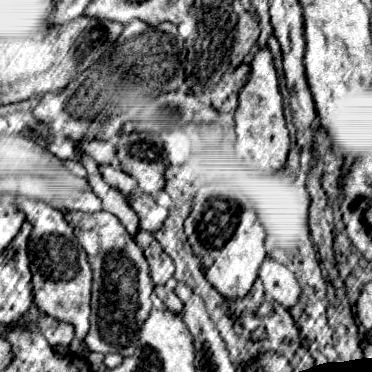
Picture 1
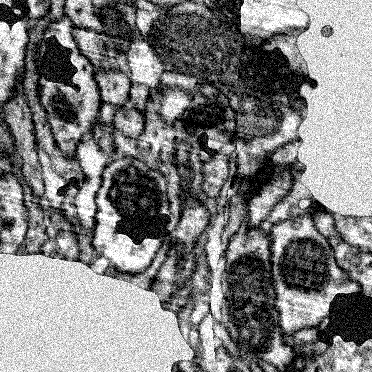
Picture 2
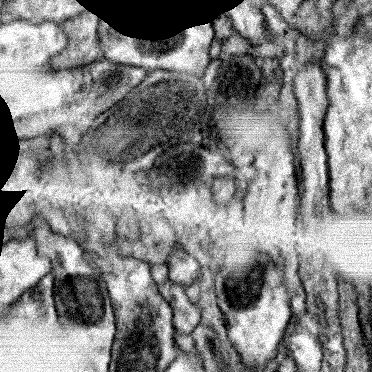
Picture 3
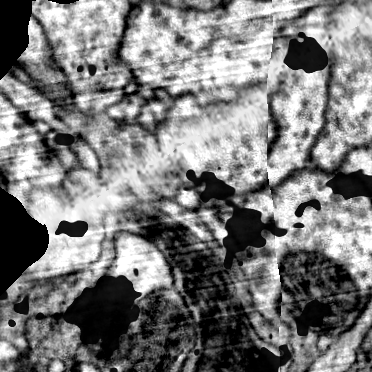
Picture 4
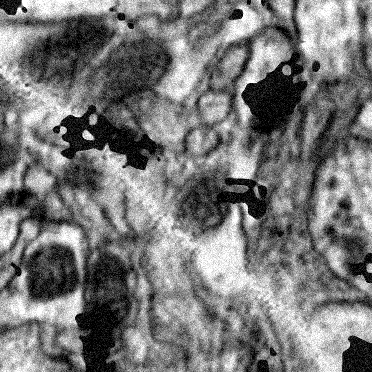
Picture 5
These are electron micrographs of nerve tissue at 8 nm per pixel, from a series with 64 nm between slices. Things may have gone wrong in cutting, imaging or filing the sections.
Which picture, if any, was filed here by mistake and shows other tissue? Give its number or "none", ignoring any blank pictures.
4

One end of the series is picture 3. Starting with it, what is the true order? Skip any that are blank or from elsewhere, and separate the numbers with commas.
3, 1, 2, 5

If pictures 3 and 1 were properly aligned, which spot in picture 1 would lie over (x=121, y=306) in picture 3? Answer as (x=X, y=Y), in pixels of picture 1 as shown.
(x=96, y=260)

